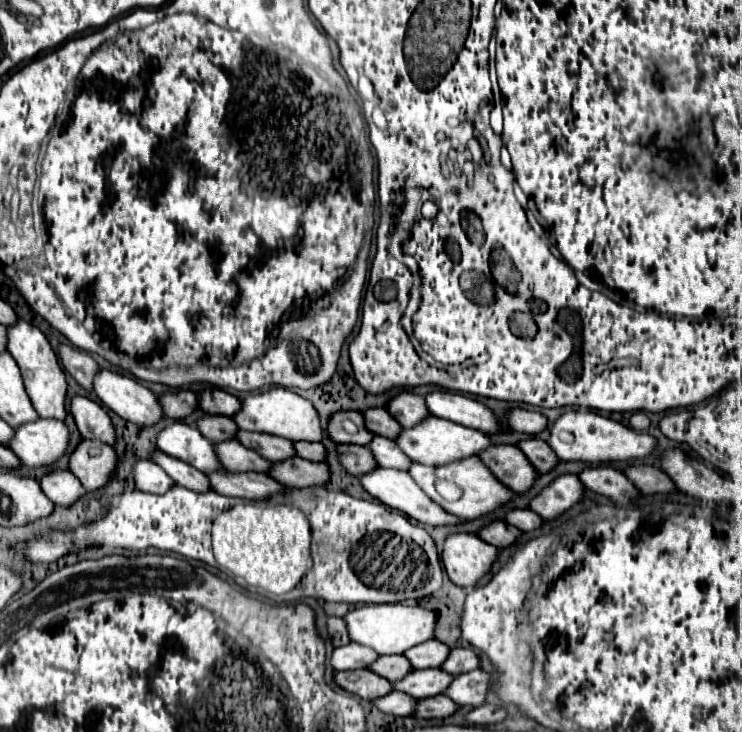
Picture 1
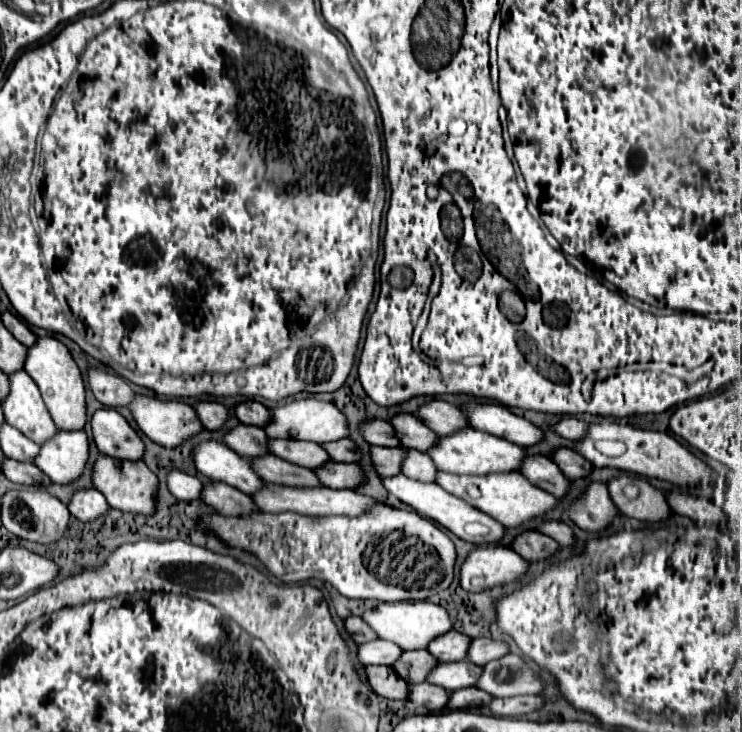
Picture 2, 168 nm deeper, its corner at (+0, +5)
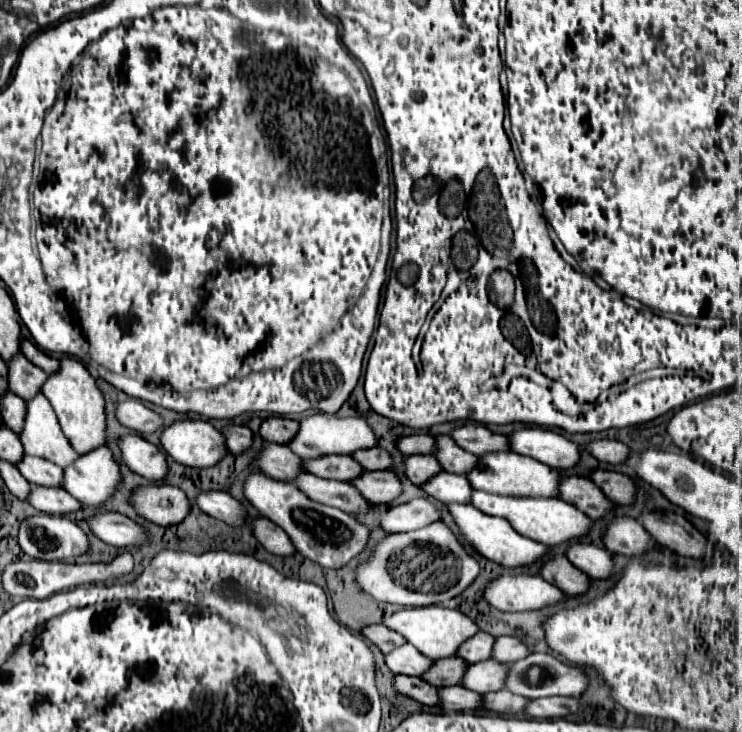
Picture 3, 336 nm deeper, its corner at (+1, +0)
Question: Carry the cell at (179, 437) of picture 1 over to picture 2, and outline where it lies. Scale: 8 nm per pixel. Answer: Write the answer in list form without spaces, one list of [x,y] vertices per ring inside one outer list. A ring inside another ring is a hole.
[[[214,440],[200,442],[194,448],[192,458],[198,472],[202,472],[212,480],[222,480],[248,496],[250,492],[254,492],[254,488],[262,488],[262,484],[266,484],[264,480],[258,480],[258,476],[254,476],[250,462],[238,456],[226,444],[220,444]]]

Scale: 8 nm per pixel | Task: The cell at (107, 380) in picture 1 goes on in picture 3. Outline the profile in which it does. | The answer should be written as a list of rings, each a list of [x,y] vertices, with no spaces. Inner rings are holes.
[[[183,419],[167,425],[159,433],[159,441],[169,457],[189,467],[211,467],[225,453],[221,433],[203,419]]]

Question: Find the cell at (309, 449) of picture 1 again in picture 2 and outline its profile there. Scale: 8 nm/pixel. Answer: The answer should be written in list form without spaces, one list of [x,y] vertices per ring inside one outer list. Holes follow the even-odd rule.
[[[342,438],[342,440],[336,440],[336,442],[322,444],[322,446],[334,462],[358,462],[360,460],[358,446],[350,438]]]

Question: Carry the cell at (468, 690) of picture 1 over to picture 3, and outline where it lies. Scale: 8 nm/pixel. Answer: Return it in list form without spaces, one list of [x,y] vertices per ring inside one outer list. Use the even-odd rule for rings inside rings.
[[[531,653],[515,663],[509,665],[507,677],[505,677],[505,689],[527,697],[527,699],[539,699],[539,697],[551,697],[551,695],[569,695],[569,697],[579,697],[587,687],[587,677],[581,669],[567,665],[553,657],[551,653]]]

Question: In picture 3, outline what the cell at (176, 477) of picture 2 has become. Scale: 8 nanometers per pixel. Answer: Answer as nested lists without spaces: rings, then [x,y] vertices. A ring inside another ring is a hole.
[[[201,491],[195,497],[195,505],[203,513],[207,513],[207,515],[211,515],[215,519],[221,519],[221,521],[225,521],[229,525],[241,525],[243,523],[241,519],[243,519],[245,511],[229,493],[223,493],[223,491]]]

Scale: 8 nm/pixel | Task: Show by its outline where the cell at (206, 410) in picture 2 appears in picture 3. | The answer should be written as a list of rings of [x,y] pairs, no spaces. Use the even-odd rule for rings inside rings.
[[[227,425],[221,429],[221,435],[225,437],[225,445],[227,449],[231,449],[231,453],[241,453],[243,449],[247,449],[253,441],[253,433],[251,429],[243,427],[243,425]]]

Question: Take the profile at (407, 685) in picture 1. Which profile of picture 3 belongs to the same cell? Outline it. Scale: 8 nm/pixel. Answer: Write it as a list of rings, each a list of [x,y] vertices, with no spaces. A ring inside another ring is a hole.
[[[487,659],[473,663],[465,669],[465,675],[461,679],[461,685],[469,691],[475,693],[489,693],[489,691],[499,691],[503,689],[503,679],[505,679],[505,669],[509,665],[497,665],[497,661]]]

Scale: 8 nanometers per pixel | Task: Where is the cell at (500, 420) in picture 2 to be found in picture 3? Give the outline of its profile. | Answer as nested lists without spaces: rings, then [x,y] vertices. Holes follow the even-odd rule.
[[[541,427],[513,431],[509,435],[509,447],[513,453],[533,457],[553,469],[569,469],[579,461],[579,449],[575,443]]]

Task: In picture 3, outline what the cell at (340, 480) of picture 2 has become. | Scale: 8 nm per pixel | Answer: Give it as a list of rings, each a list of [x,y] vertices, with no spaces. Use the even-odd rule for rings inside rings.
[[[365,471],[349,481],[369,503],[381,505],[401,493],[401,483],[391,471]]]

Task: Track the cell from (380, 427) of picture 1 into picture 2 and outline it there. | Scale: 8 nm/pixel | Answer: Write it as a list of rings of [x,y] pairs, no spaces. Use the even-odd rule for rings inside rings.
[[[400,414],[400,416],[392,418],[390,424],[398,432],[398,438],[400,438],[402,446],[406,446],[406,448],[426,452],[426,448],[430,448],[430,444],[434,444],[434,440],[438,440],[438,434],[430,432],[430,428],[426,428],[426,424],[422,424],[422,420],[416,420],[416,416]]]

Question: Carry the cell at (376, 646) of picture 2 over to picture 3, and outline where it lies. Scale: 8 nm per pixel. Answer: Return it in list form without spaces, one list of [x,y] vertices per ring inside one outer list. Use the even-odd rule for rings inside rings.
[[[409,643],[395,647],[391,653],[385,655],[385,665],[397,675],[421,675],[425,667],[431,665],[431,659],[417,653],[417,649],[413,649]]]

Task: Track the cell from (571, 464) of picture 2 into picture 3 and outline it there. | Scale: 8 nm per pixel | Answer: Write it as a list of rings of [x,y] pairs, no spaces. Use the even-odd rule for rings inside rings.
[[[593,469],[589,473],[589,479],[613,503],[633,503],[635,495],[637,495],[637,485],[627,475],[621,475],[621,473],[615,473],[615,471]]]

